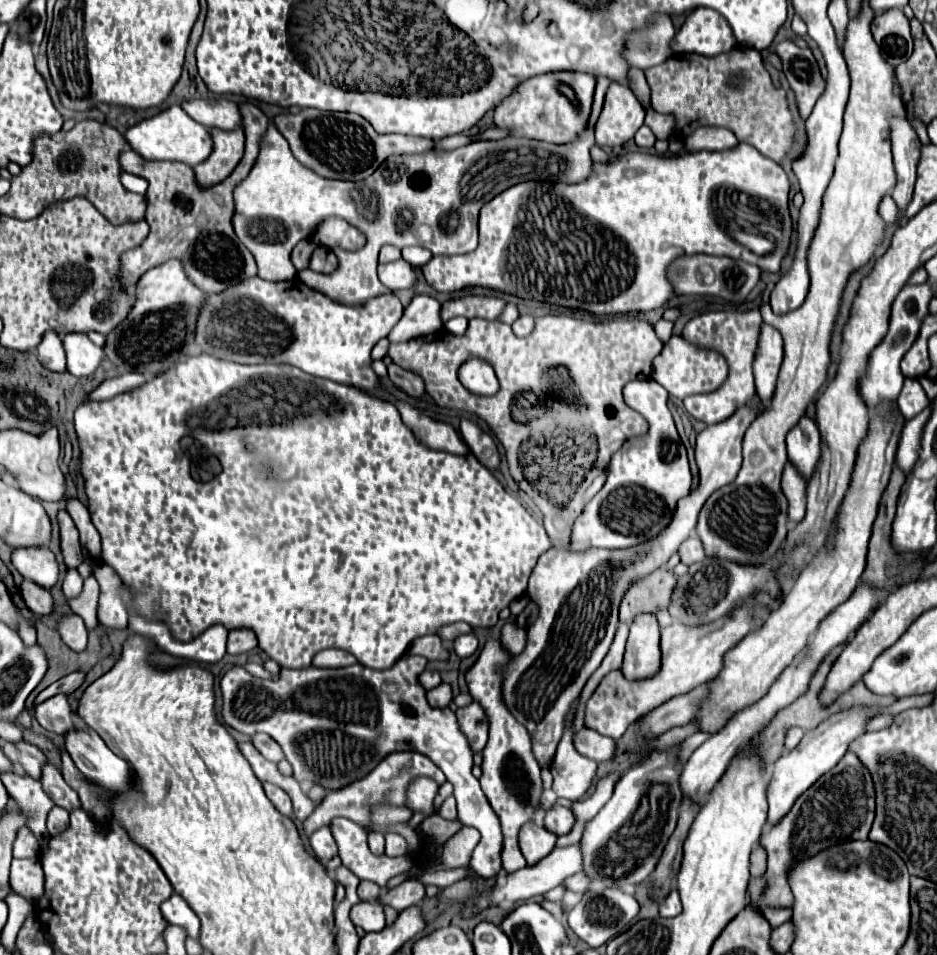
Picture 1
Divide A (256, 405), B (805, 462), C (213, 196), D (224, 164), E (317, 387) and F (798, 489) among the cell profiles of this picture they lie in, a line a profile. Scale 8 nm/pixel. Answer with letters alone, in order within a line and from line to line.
A E
B
C
D
F

